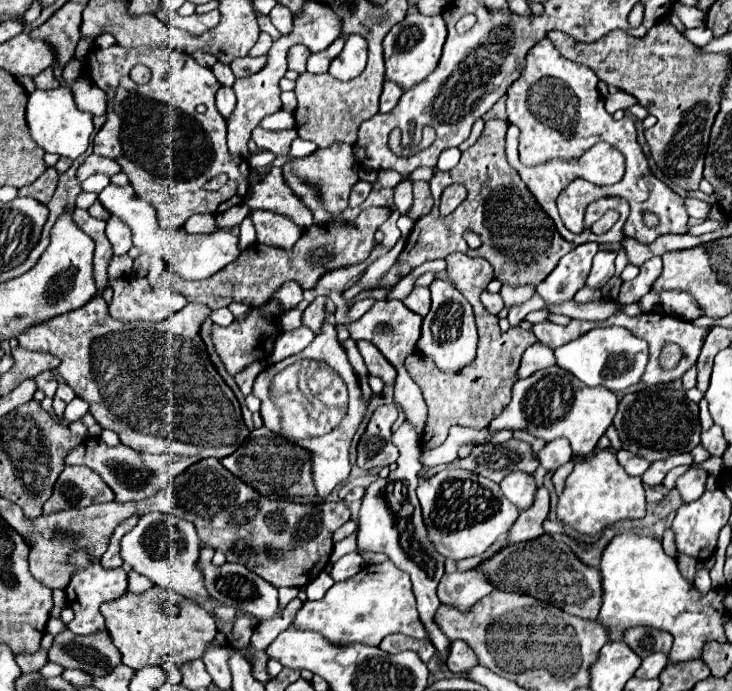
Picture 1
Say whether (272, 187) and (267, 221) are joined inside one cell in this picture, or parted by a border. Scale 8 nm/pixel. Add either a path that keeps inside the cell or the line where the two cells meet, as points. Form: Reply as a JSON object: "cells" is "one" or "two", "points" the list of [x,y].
{"cells":"two","points":[[252,211],[261,209],[272,211],[272,213],[279,213],[280,215],[287,215],[298,227],[303,228]]}

